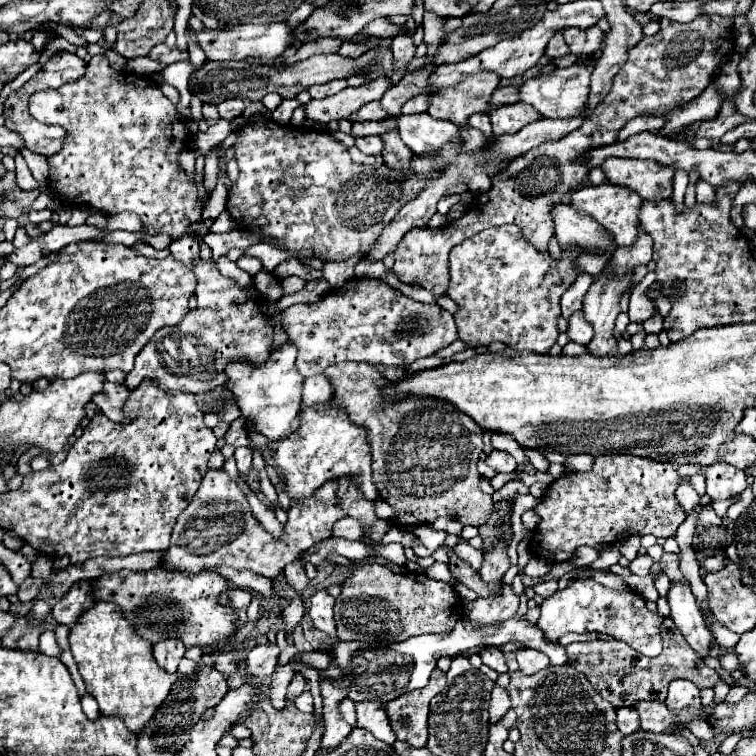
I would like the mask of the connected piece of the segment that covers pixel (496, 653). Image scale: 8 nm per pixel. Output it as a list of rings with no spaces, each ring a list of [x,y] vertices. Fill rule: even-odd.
[[[485,647],[485,651],[479,653],[483,663],[491,669],[495,669],[497,673],[505,673],[507,671],[507,663],[505,663],[505,657],[503,657],[503,651],[499,647]]]

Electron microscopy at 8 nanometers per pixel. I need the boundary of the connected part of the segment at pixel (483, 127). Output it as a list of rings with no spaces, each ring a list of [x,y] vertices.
[[[485,113],[471,115],[467,125],[473,127],[473,129],[479,129],[483,135],[491,135],[491,121],[489,121],[489,115],[485,115]]]

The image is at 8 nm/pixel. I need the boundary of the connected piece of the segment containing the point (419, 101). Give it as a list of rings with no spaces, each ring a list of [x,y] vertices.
[[[423,91],[421,95],[415,95],[413,99],[405,101],[403,113],[423,113],[429,107],[429,91]]]

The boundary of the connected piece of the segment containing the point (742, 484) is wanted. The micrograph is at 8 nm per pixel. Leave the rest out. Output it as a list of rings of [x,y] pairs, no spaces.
[[[719,461],[713,465],[679,465],[677,473],[681,477],[693,477],[697,473],[703,473],[707,481],[707,495],[711,499],[731,499],[747,487],[745,471]]]

